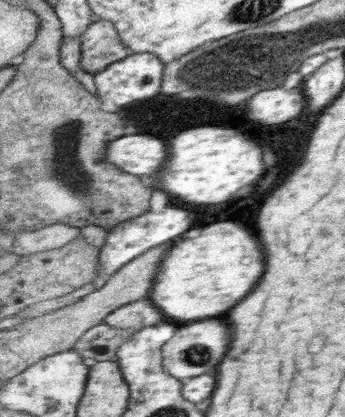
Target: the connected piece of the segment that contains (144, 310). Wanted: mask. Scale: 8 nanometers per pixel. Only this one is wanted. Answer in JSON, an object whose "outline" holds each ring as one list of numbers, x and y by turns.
{"outline":[[145,297,116,309,105,318,105,322,113,327,142,330,157,325,161,319,160,307,150,297]]}

